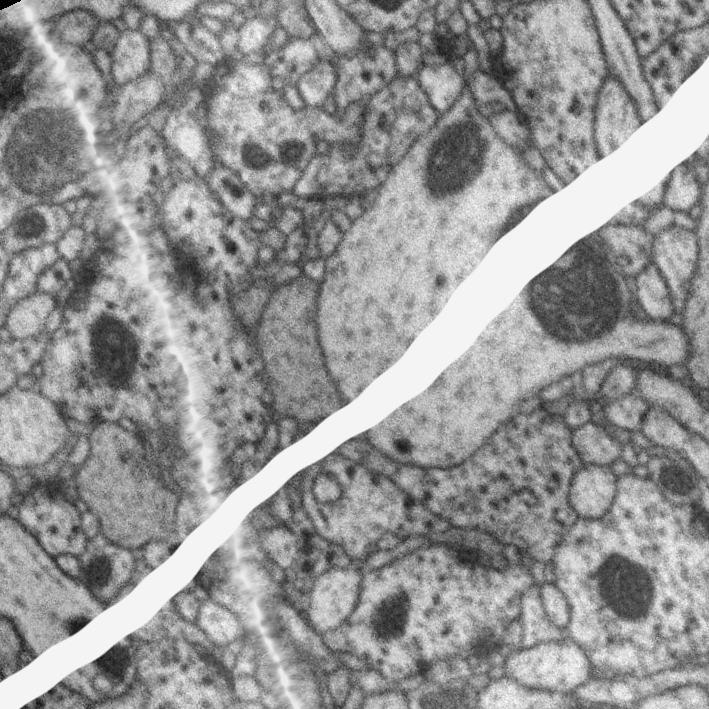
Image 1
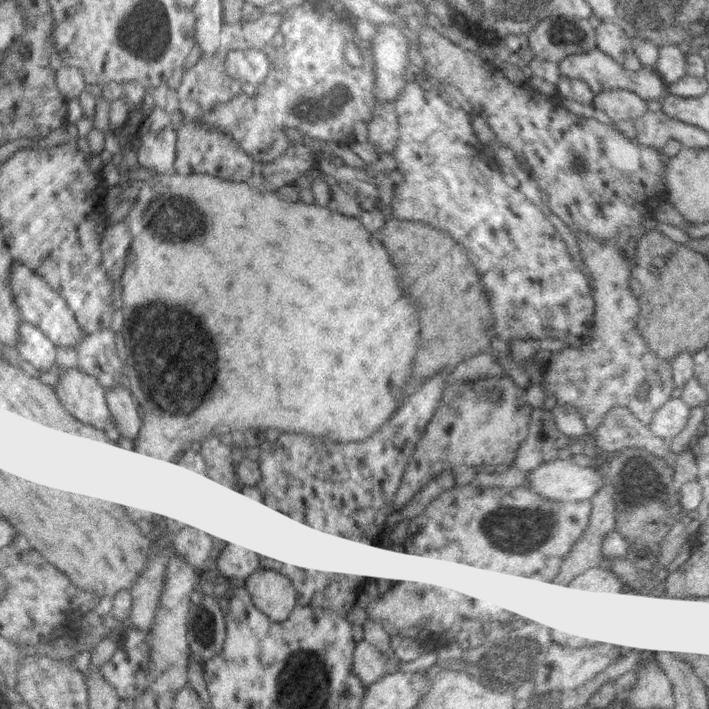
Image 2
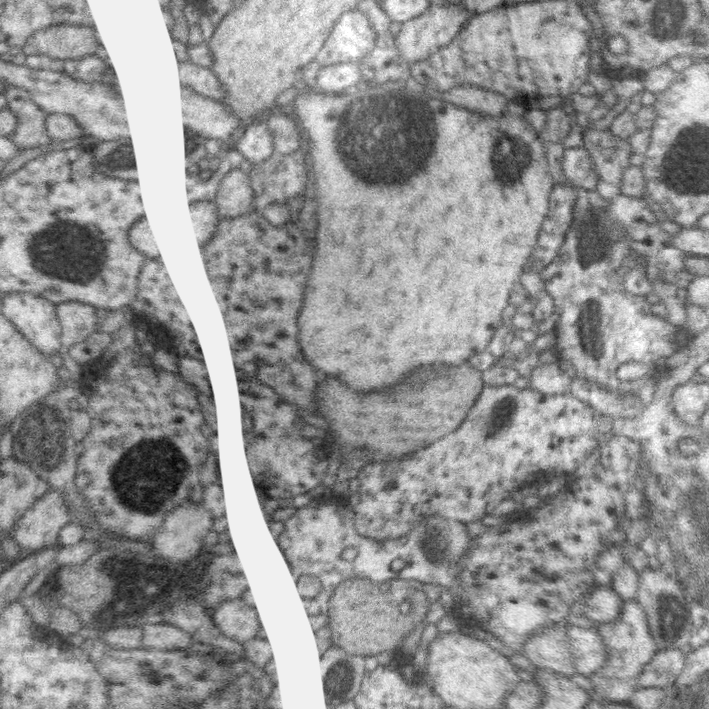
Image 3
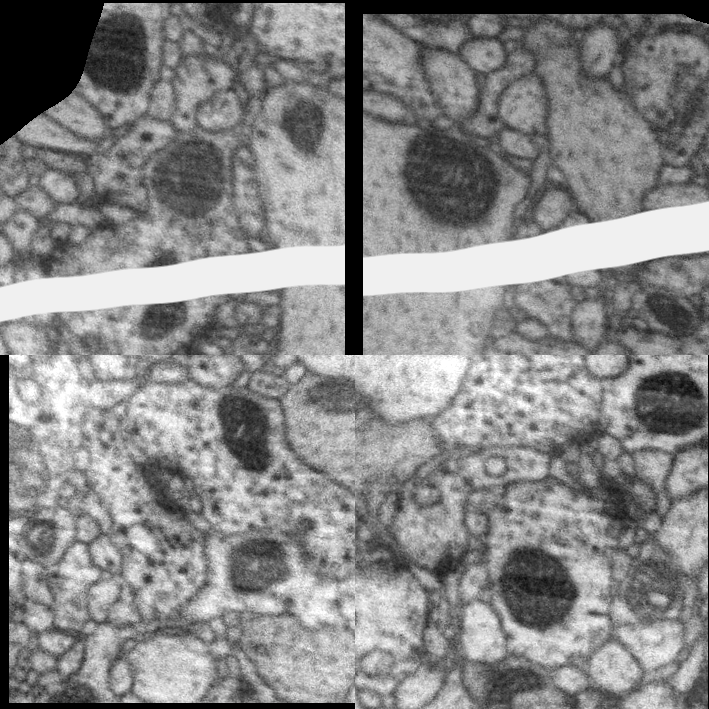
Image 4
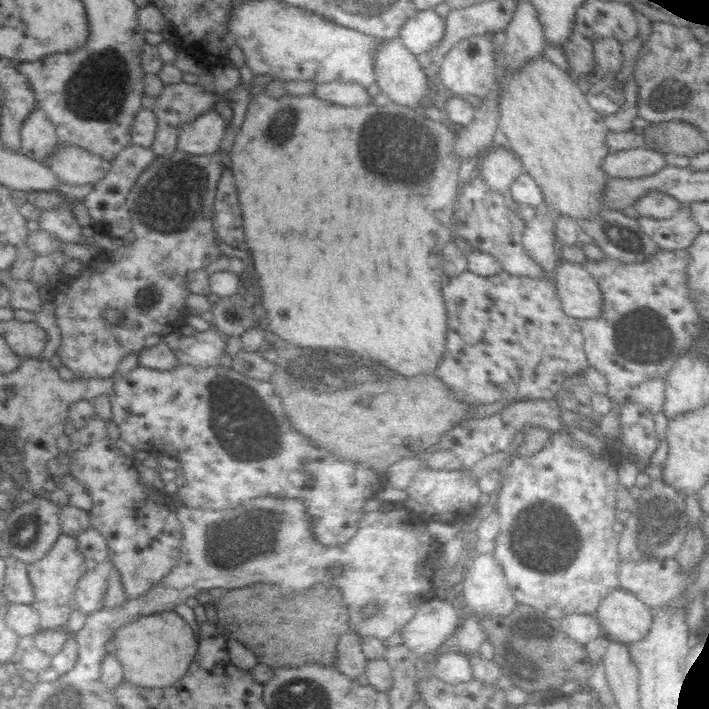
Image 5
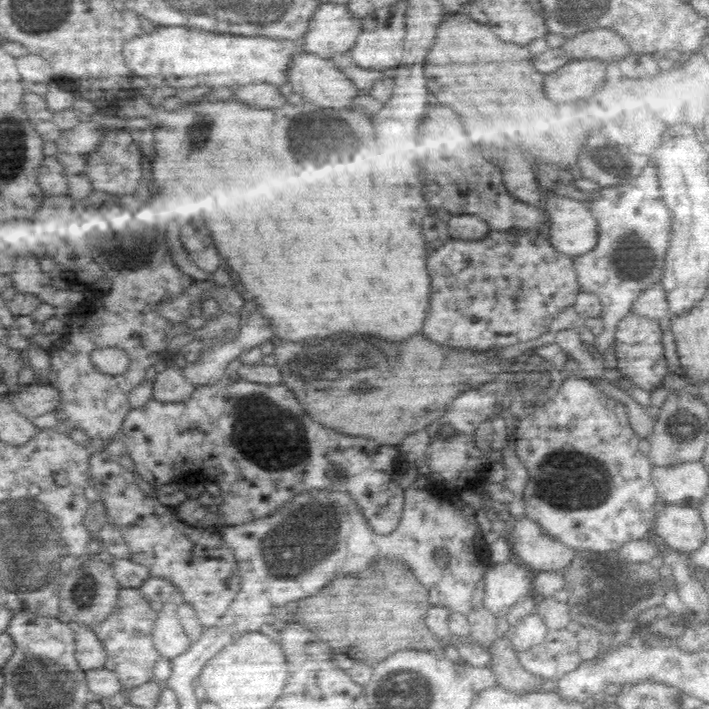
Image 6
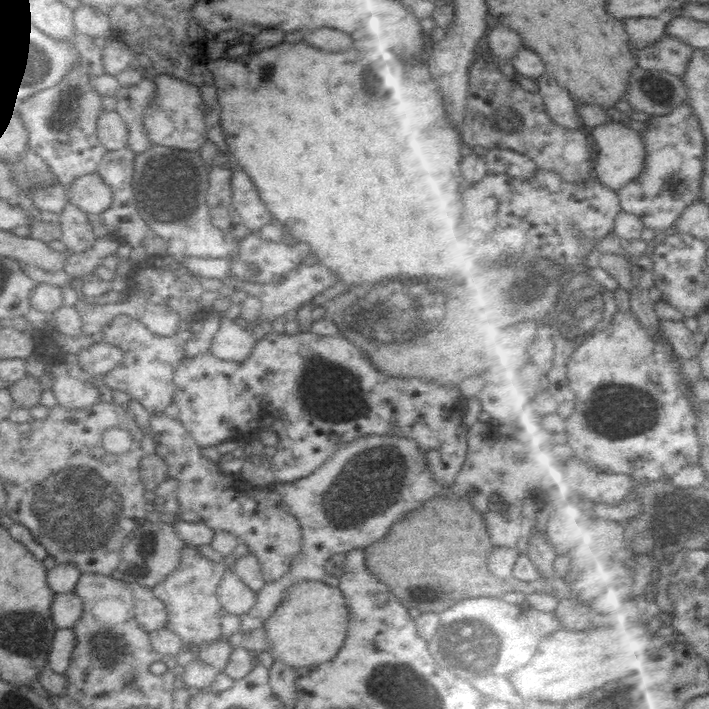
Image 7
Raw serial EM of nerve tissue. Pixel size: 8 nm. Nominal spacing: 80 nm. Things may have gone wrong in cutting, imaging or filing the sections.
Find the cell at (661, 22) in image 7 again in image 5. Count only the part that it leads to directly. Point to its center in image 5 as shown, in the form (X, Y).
(654, 204)

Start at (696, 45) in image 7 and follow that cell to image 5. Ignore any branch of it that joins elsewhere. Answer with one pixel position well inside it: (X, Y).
(708, 216)

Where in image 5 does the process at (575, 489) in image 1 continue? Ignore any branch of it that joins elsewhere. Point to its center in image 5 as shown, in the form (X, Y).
(579, 292)

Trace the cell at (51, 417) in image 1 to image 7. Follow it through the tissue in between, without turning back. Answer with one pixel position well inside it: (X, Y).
(308, 628)

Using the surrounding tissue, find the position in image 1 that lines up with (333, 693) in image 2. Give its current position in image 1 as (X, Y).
(603, 616)

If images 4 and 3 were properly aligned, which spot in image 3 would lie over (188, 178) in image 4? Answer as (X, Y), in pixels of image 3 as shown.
(599, 238)

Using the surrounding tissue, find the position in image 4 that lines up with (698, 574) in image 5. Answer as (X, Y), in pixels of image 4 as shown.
(695, 637)

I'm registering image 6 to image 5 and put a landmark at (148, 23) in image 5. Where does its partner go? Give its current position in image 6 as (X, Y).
(35, 76)

